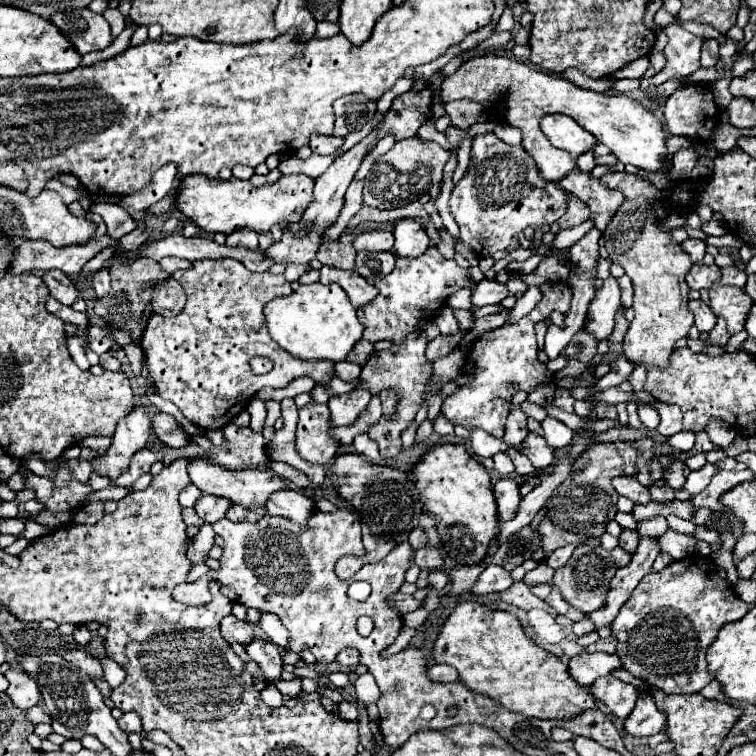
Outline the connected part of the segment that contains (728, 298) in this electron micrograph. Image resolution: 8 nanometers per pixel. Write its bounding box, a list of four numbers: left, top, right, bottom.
[709,284,753,334]

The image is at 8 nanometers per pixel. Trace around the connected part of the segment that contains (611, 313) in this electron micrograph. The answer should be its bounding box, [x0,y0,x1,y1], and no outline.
[583,276,621,342]

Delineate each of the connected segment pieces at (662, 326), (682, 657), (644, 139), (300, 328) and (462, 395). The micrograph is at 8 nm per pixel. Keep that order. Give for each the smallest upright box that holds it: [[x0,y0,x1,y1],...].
[[603,198,693,368],[611,556,749,694],[441,54,667,184],[265,284,363,362],[443,282,571,438]]

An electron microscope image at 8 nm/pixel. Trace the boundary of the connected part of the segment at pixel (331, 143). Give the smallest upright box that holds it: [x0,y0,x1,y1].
[311,136,345,156]

